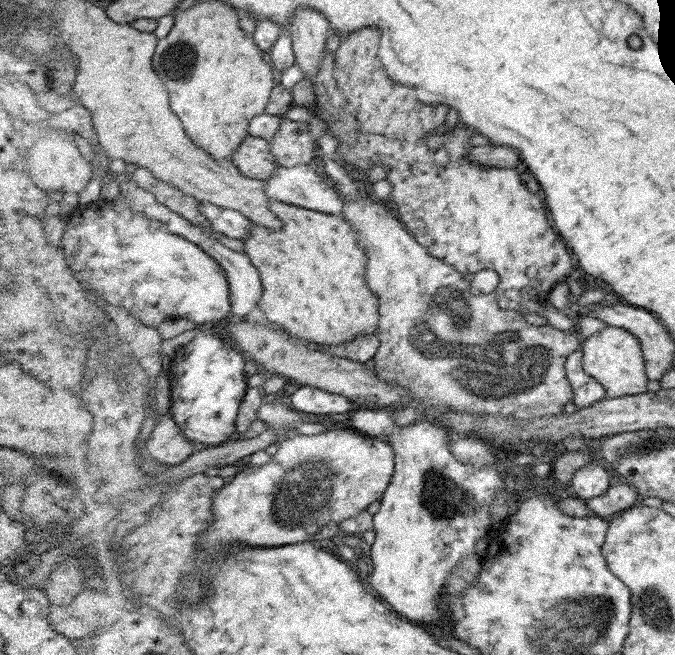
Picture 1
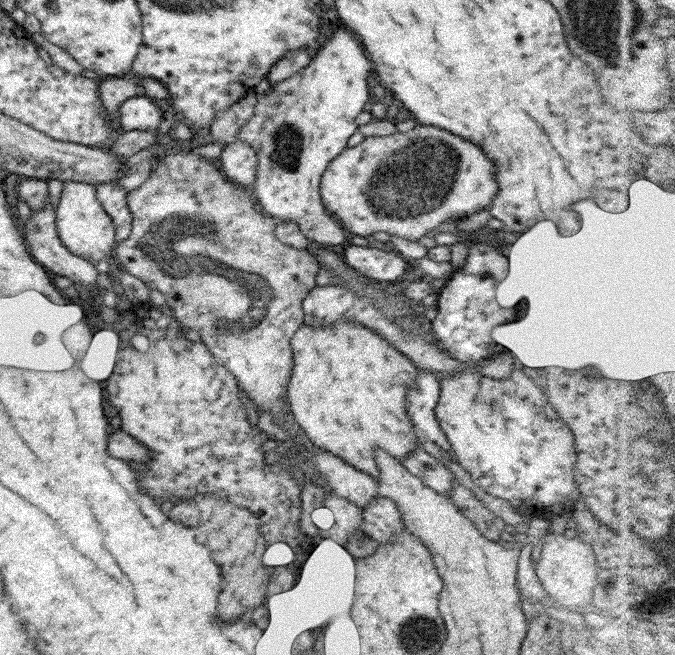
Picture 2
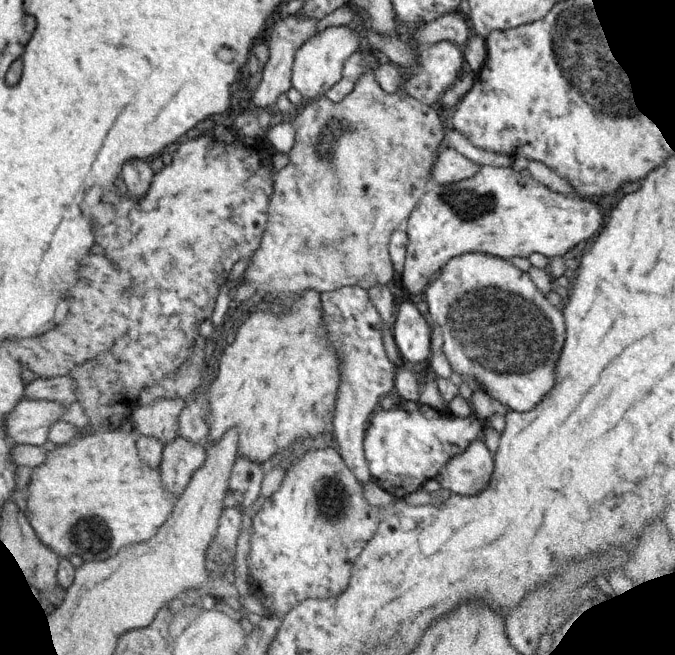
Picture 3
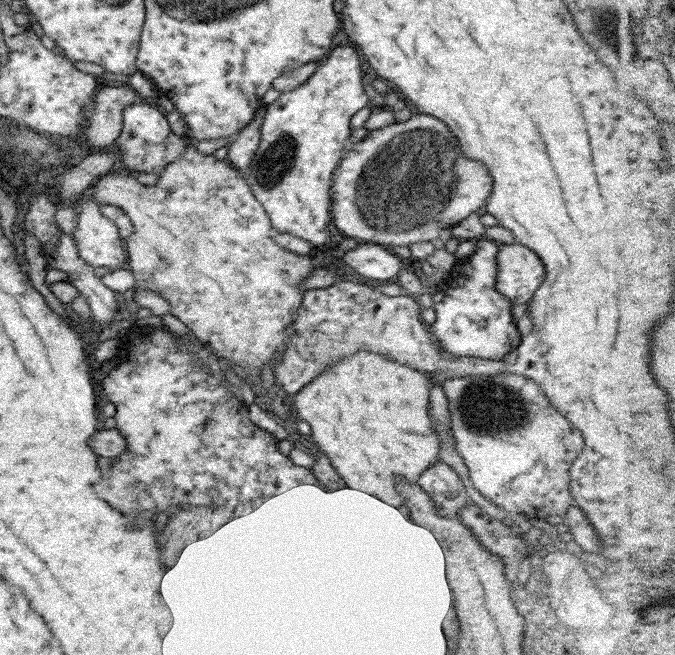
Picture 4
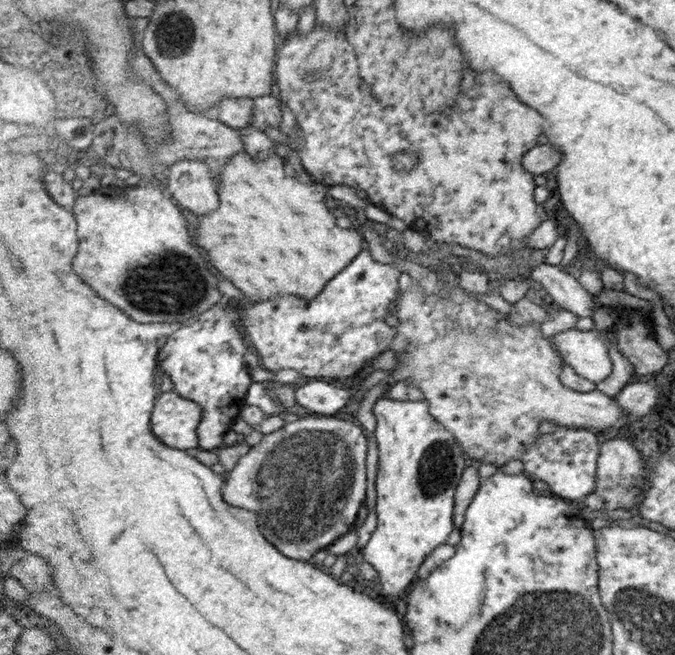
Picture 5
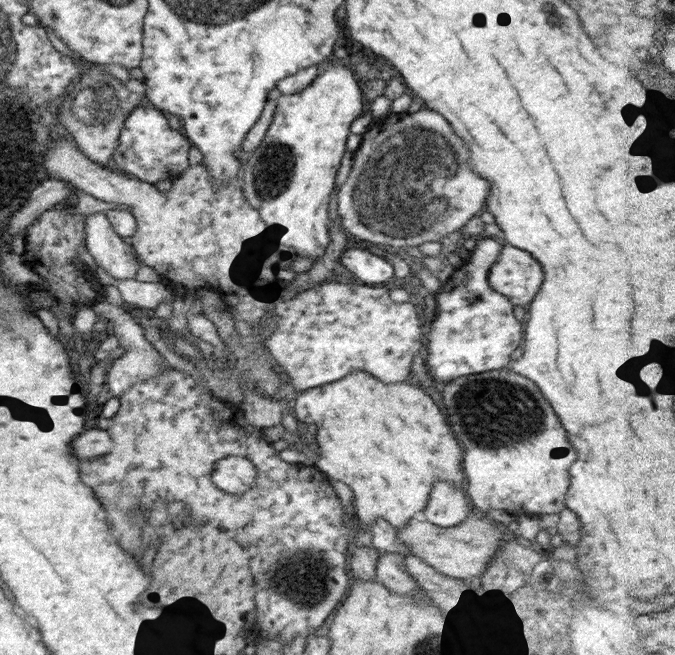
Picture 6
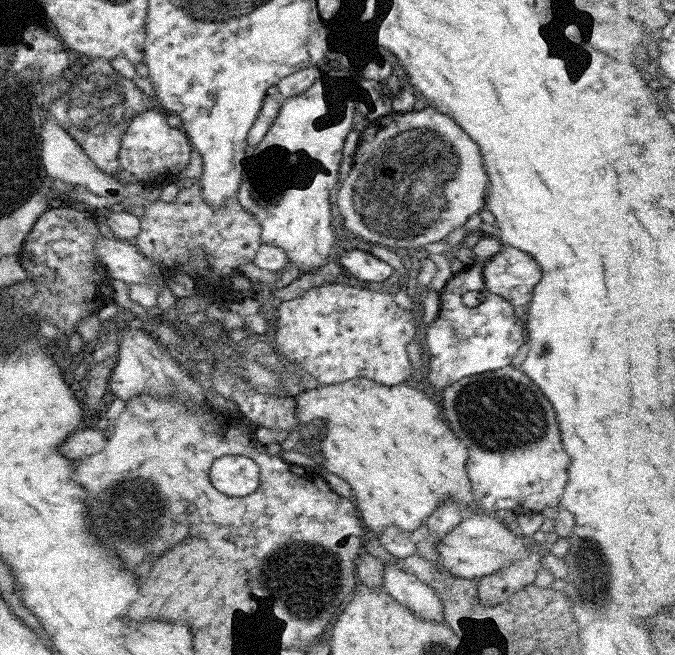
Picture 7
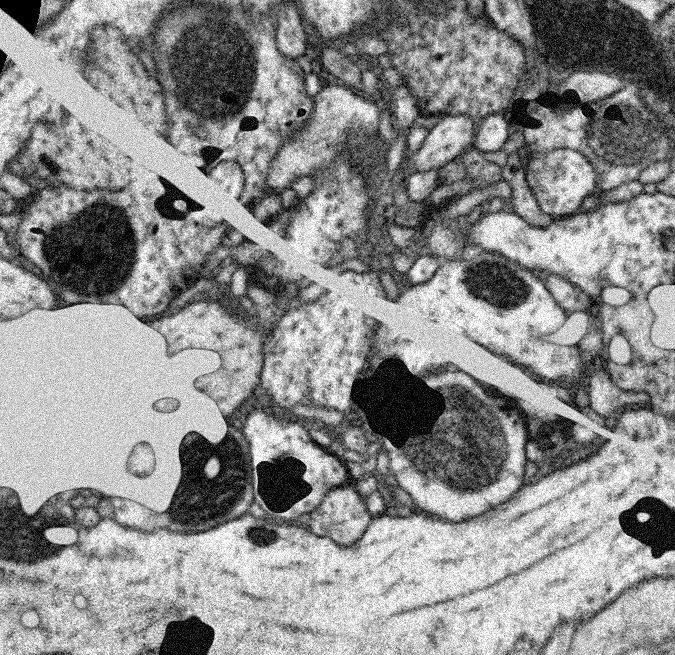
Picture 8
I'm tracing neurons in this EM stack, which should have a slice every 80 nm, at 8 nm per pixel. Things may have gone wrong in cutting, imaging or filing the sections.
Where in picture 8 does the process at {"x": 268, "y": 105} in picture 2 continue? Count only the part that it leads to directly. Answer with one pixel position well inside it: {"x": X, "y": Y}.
{"x": 487, "y": 302}

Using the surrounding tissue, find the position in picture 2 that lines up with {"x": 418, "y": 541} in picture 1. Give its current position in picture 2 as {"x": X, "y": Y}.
{"x": 318, "y": 100}

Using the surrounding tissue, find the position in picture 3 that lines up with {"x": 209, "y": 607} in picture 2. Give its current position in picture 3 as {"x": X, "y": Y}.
{"x": 30, "y": 330}

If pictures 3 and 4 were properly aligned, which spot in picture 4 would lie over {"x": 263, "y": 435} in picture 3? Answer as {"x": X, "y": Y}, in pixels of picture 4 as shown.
{"x": 403, "y": 441}

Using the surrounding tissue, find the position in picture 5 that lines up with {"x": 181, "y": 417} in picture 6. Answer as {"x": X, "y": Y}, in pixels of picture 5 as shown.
{"x": 469, "y": 204}

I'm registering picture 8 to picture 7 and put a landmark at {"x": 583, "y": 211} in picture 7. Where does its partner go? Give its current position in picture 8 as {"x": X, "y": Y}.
{"x": 388, "y": 602}

